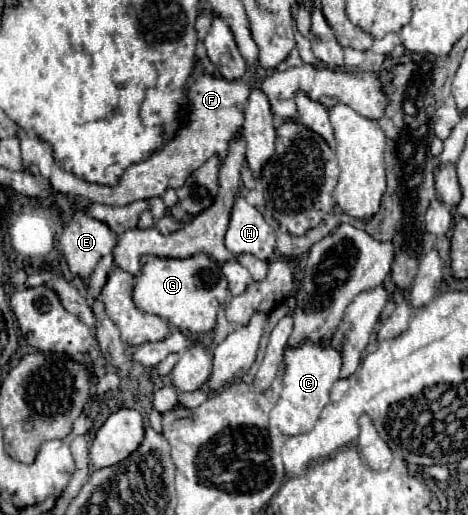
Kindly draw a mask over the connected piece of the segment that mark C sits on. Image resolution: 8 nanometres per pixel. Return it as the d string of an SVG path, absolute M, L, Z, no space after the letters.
M305 344L299 348L287 348L285 350L285 376L283 376L283 392L275 408L271 410L271 424L277 426L285 436L299 436L307 434L321 410L329 402L329 390L339 380L341 370L341 354L333 350L331 346L315 346Z

